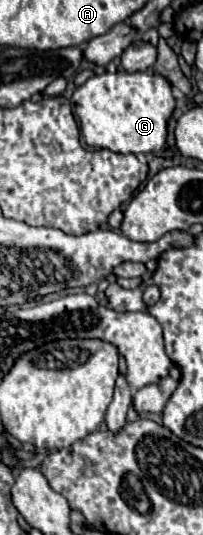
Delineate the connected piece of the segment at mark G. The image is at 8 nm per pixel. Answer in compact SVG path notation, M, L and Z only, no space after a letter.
M116 71L116 73L102 73L90 77L84 85L80 85L74 95L72 95L72 111L80 123L84 141L92 149L110 149L114 153L156 153L164 147L166 143L166 127L168 119L172 117L176 99L172 95L172 87L166 77L154 73L126 73L126 71Z

